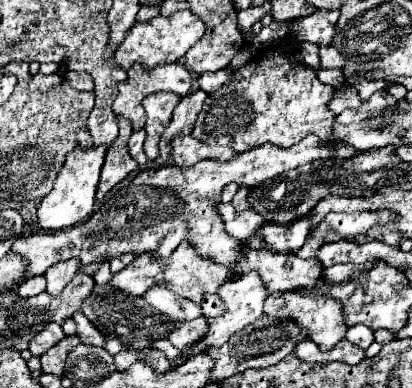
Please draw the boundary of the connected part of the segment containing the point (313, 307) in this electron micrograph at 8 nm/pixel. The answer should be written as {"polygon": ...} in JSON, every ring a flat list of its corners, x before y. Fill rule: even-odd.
{"polygon":[[269,295,265,301,265,313,273,317,291,317,297,325,309,329,311,341,319,343,319,347,327,349,345,339,347,333,347,323,343,317,343,305,339,299,333,299,329,295,317,295,317,297,307,297,307,295]]}

